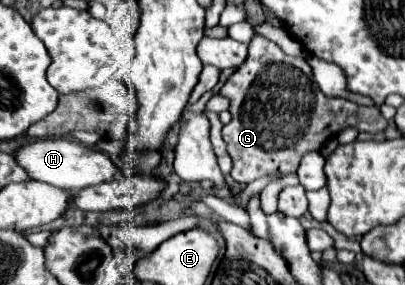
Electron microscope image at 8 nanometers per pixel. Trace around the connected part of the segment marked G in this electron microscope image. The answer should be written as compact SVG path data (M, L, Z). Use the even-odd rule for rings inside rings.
M255 34L249 54L221 88L231 100L233 120L223 126L223 140L233 158L231 178L249 184L261 176L293 174L305 152L319 150L325 140L335 138L343 128L355 126L361 132L383 132L385 118L377 106L359 106L341 98L327 98L317 84L305 58L287 56L275 42Z

